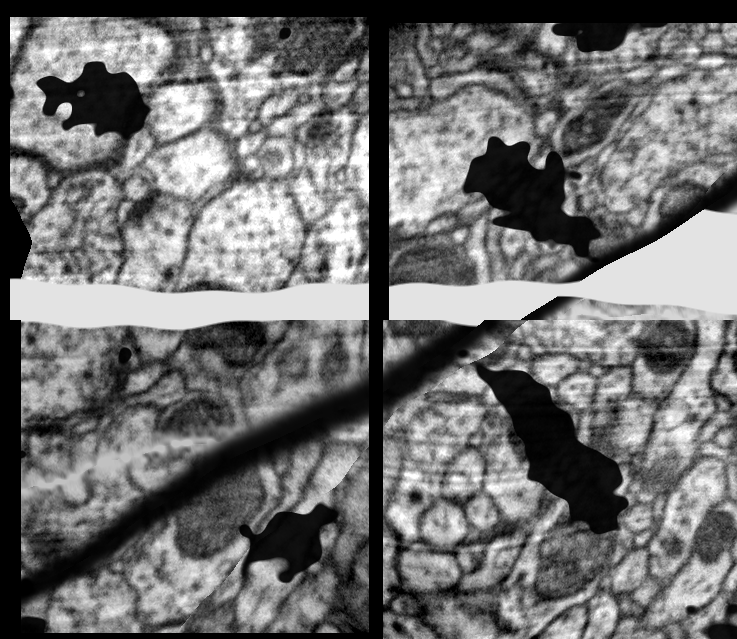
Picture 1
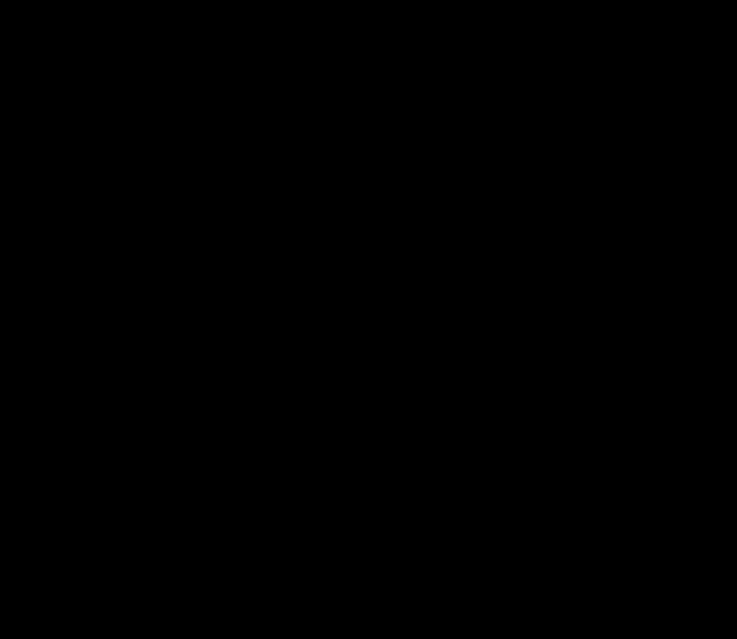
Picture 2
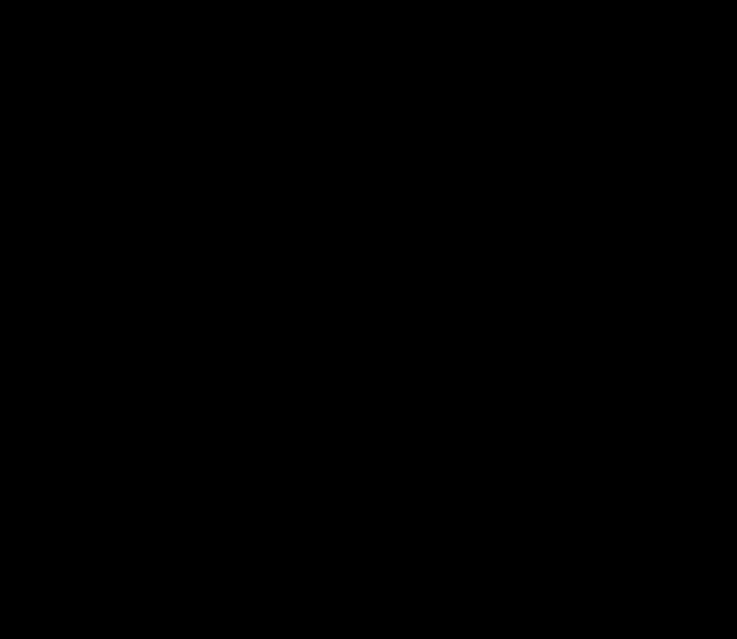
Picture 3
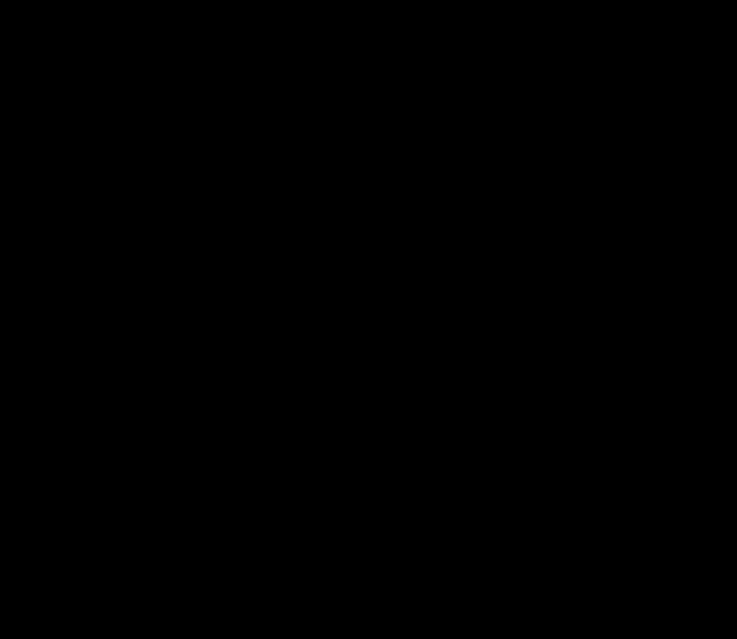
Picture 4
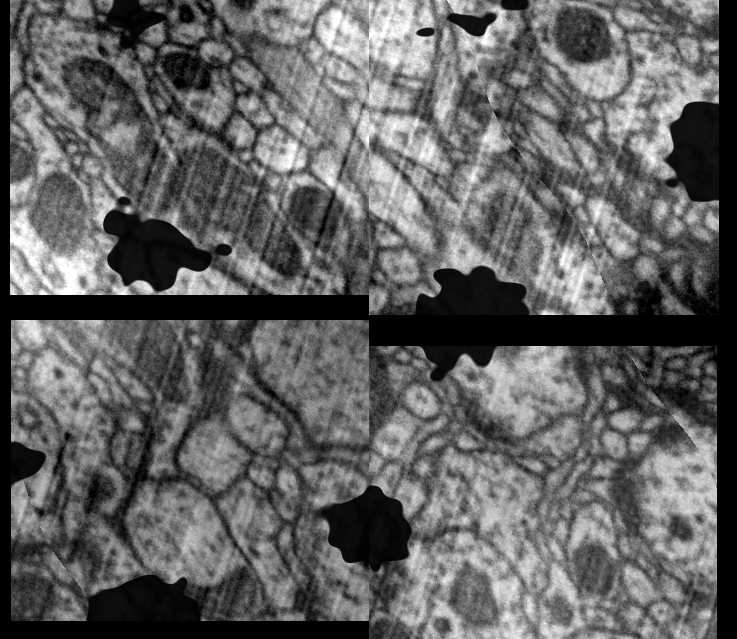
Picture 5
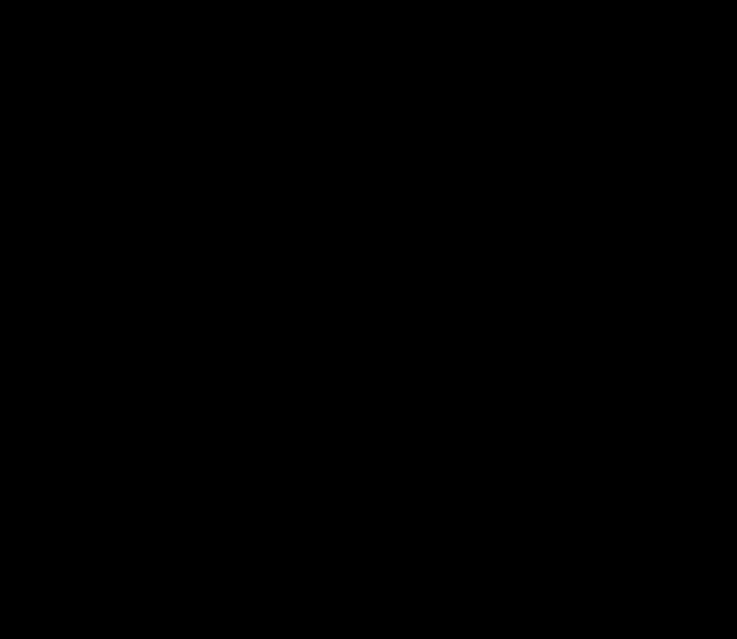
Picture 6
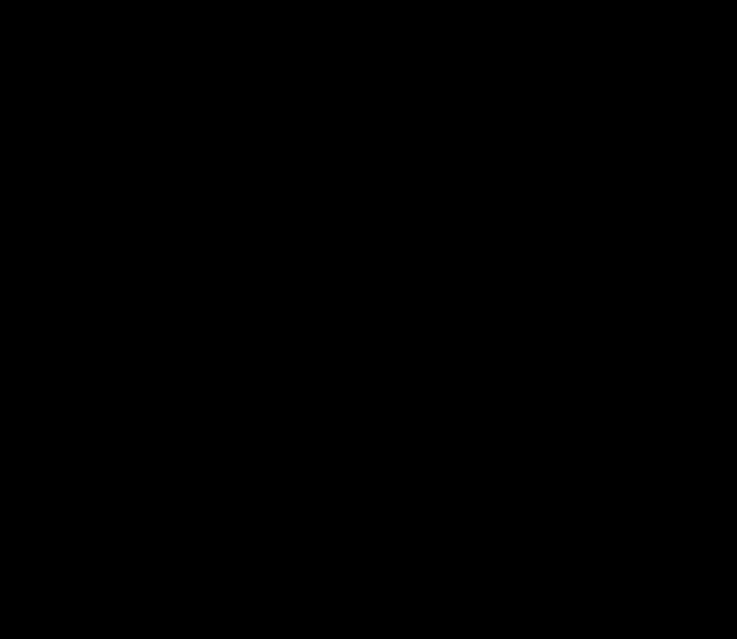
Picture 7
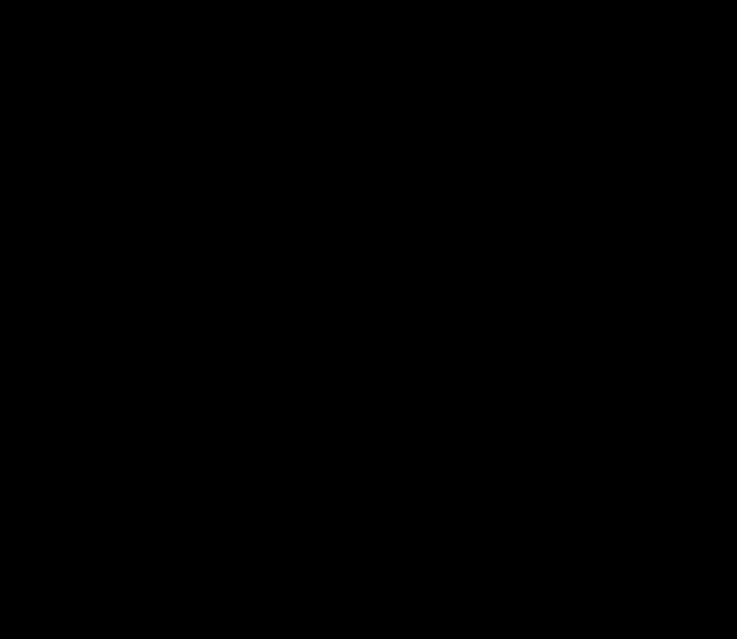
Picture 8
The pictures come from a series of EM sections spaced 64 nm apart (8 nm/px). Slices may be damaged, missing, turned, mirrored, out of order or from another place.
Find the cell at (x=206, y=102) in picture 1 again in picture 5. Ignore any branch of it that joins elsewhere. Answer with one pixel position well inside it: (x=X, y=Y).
(x=257, y=427)

